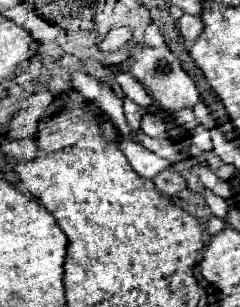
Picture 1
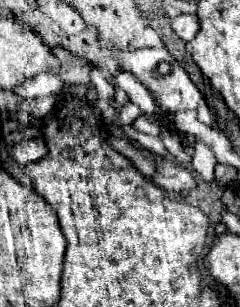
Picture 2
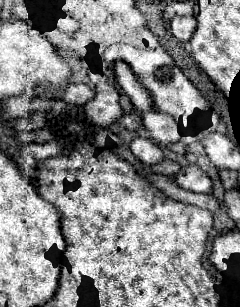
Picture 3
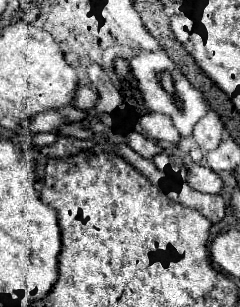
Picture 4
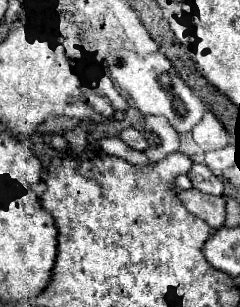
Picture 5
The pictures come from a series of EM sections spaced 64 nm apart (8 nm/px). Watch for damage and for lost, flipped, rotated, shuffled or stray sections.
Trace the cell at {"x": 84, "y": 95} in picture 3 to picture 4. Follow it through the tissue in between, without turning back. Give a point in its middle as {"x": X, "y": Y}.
{"x": 86, "y": 97}

